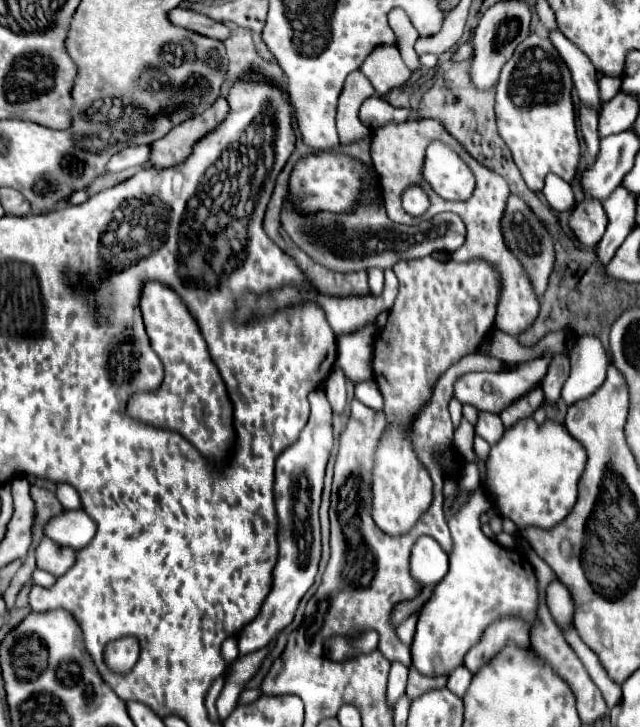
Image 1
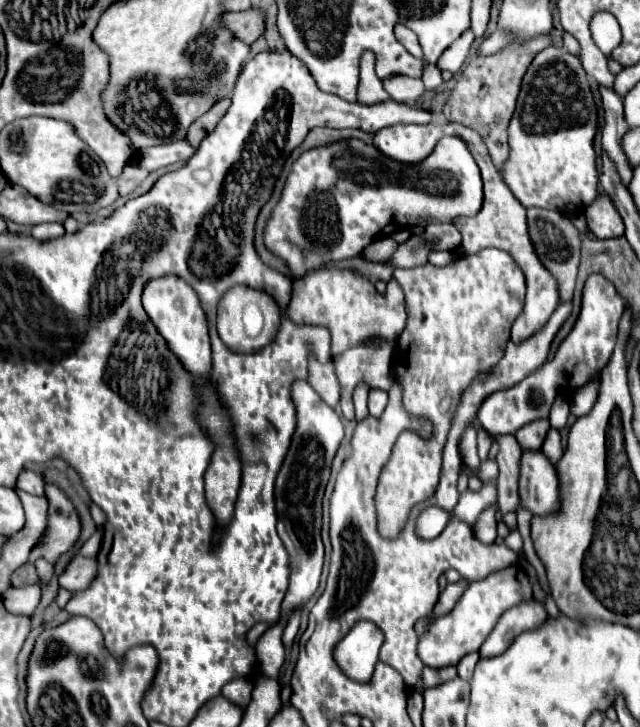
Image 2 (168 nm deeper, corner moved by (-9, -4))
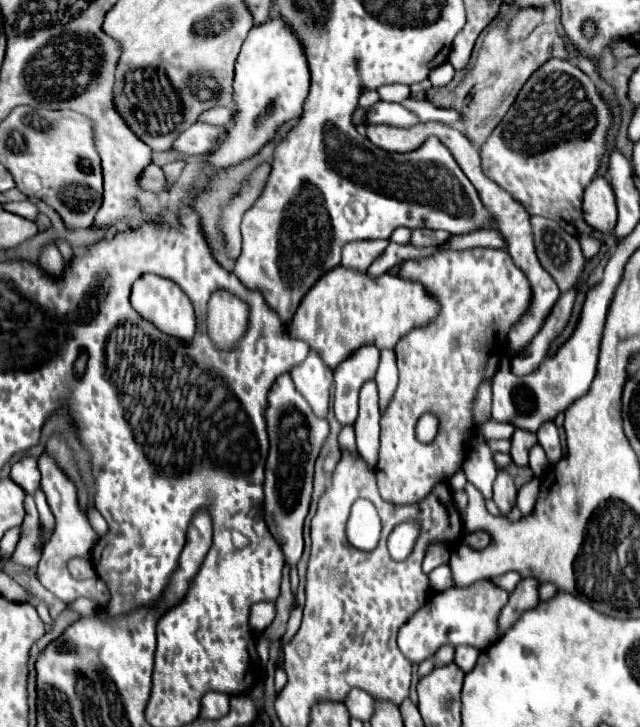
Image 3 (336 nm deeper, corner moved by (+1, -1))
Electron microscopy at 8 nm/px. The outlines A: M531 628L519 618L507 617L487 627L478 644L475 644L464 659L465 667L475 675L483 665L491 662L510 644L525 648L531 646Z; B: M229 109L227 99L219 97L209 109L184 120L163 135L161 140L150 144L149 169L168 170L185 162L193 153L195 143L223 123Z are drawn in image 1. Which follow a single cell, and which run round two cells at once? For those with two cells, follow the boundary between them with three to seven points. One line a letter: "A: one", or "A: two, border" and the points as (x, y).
A: one
B: one

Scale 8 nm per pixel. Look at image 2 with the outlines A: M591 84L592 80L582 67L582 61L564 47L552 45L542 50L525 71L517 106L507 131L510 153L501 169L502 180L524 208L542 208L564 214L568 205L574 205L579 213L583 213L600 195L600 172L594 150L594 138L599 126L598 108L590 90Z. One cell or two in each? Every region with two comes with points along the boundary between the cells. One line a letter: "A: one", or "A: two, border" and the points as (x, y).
A: one

